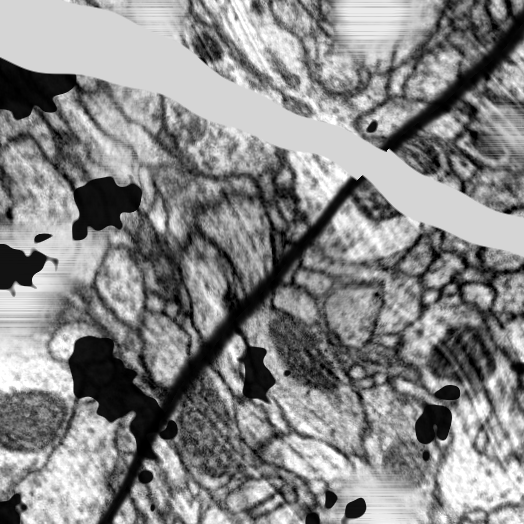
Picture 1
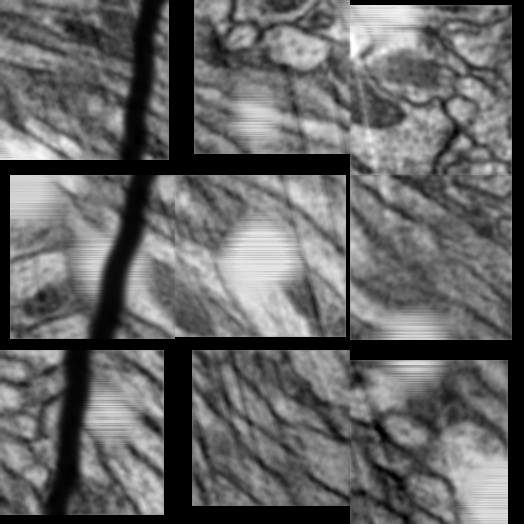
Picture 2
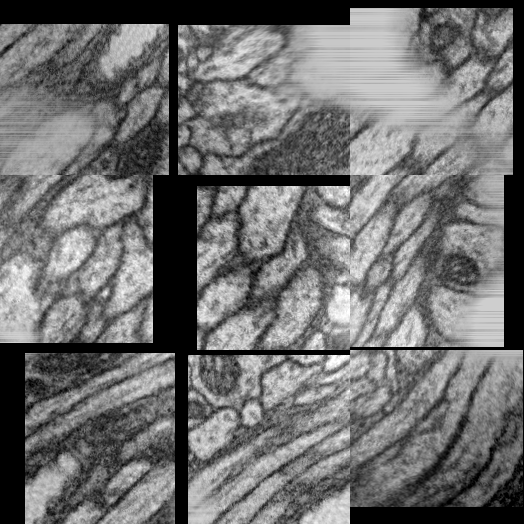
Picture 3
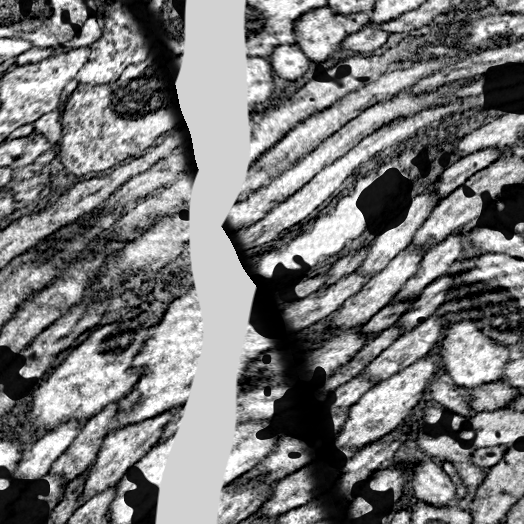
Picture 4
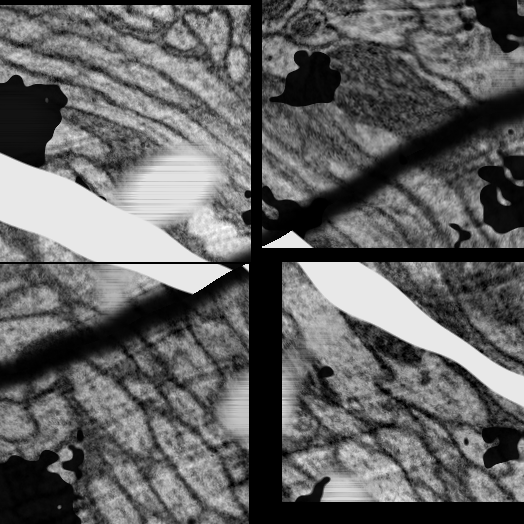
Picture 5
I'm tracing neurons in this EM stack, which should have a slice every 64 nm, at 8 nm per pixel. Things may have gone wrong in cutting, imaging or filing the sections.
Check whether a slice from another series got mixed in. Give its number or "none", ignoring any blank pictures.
1

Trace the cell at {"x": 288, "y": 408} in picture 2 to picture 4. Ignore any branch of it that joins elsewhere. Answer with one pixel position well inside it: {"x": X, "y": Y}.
{"x": 258, "y": 404}

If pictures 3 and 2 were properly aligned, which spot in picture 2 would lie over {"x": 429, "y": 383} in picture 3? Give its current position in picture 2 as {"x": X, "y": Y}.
{"x": 398, "y": 188}

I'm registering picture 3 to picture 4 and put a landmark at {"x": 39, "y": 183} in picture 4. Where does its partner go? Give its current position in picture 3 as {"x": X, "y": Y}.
{"x": 385, "y": 388}

